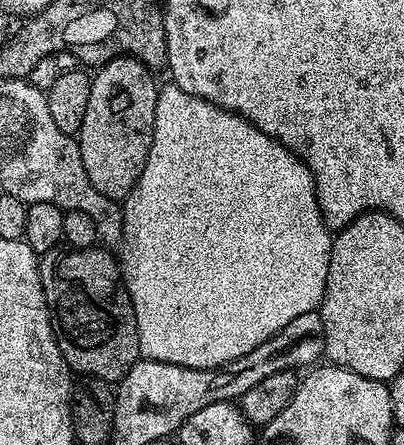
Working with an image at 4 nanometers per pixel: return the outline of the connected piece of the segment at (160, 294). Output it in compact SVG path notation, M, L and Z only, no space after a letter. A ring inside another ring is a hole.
M173 82L162 85L159 88L155 107L155 125L149 146L149 158L133 190L122 201L121 207L123 210L121 275L123 287L126 288L127 297L130 298L135 311L140 349L184 348L185 351L191 352L196 348L197 351L203 352L206 348L220 348L219 358L199 356L193 360L194 367L197 368L218 368L221 361L241 358L243 353L261 346L261 342L265 342L270 336L289 326L293 318L301 318L301 314L318 309L323 303L323 291L329 278L333 232L327 229L328 221L319 208L319 199L315 193L315 178L307 165L294 152L290 152L282 142L265 134L256 124L251 124L237 112L231 112L228 108L219 108L218 105L210 104L199 96L182 92Z

